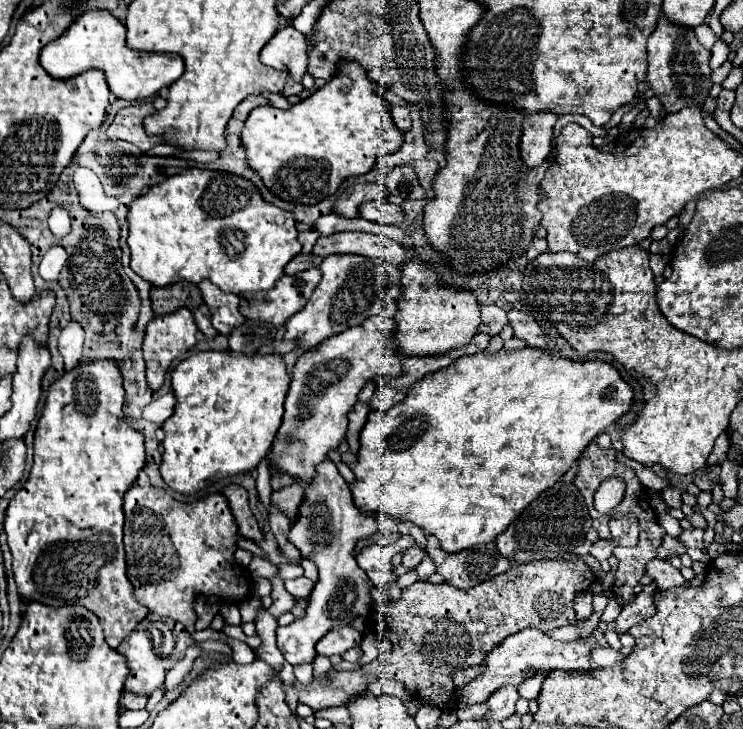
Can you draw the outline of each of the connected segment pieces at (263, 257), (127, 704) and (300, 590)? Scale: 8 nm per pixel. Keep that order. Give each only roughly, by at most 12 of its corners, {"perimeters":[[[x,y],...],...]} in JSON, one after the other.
{"perimeters":[[[182,170],[128,212],[152,286],[274,288],[292,212],[252,182]],[[126,692],[120,706],[126,710],[140,710],[146,706],[148,696],[134,696]],[[302,576],[286,580],[284,586],[294,598],[308,596],[314,582]]]}

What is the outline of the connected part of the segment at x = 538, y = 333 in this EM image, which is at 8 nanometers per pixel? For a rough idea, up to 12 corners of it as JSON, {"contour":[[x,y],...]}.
{"contour":[[510,310],[514,338],[546,348],[542,328],[524,310]]}

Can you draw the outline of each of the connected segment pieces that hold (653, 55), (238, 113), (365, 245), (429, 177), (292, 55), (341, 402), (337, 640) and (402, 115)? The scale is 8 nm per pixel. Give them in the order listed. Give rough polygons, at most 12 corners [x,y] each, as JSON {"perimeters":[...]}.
{"perimeters":[[[664,18],[648,38],[648,86],[668,112],[702,106],[710,50]],[[248,96],[236,106],[234,118],[244,122],[248,112],[266,106],[264,96]],[[370,232],[320,236],[312,252],[360,254],[400,266],[398,242]],[[436,160],[414,162],[418,182],[424,190],[432,188],[438,172]],[[276,32],[260,52],[262,64],[286,70],[296,82],[306,72],[304,34]],[[368,318],[294,366],[272,492],[296,518],[314,466],[372,378],[402,376],[392,318]],[[350,625],[336,627],[322,640],[316,652],[324,656],[344,654],[362,640]],[[394,106],[390,114],[402,132],[412,126],[406,106]]]}

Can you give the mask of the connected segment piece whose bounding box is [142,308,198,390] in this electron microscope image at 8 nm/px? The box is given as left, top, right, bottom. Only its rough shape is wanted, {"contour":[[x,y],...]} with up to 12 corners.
{"contour":[[188,308],[148,322],[146,382],[162,386],[168,366],[198,342]]}

